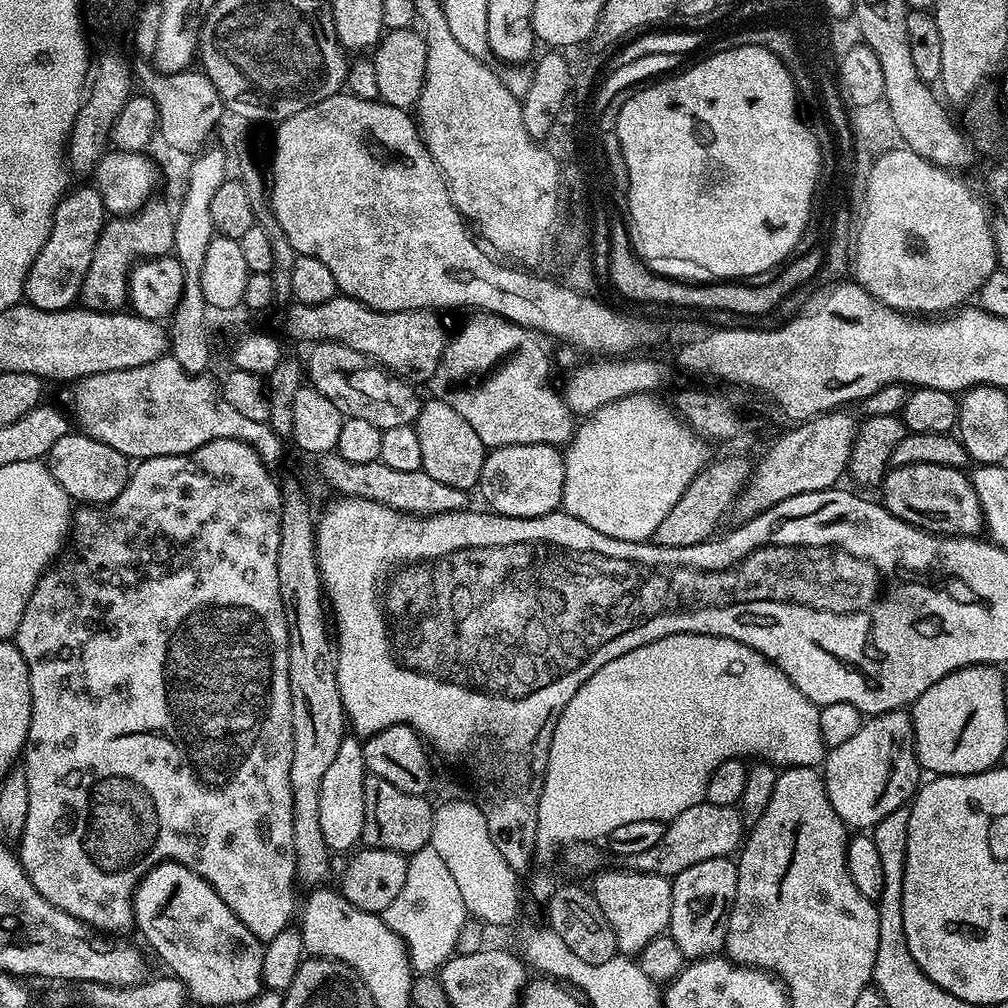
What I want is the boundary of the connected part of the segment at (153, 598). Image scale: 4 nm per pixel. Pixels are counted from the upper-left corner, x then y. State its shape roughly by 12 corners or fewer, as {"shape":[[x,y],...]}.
{"shape":[[245,440],[72,513],[14,637],[18,855],[132,932],[296,908],[282,488]]}

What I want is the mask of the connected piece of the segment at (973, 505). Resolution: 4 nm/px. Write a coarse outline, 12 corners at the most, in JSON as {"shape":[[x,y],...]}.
{"shape":[[892,468],[884,508],[915,528],[976,538],[984,527],[959,468]]}

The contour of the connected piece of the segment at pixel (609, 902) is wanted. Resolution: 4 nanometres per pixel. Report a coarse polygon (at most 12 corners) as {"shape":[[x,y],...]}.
{"shape":[[627,867],[590,884],[617,953],[668,932],[672,880]]}

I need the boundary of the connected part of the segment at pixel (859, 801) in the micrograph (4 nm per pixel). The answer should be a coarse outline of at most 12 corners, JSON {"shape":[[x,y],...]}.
{"shape":[[911,715],[867,717],[827,749],[830,806],[875,828],[922,783]]}

